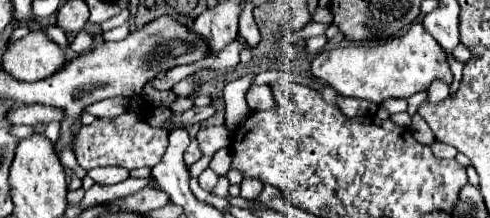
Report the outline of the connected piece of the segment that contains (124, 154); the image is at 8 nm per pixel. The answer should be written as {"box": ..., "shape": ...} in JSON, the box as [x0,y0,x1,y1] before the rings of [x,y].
{"box":[75,109,167,171],"shape":[[[129,109],[119,117],[99,117],[91,125],[81,125],[79,133],[75,137],[75,157],[79,165],[89,171],[93,167],[101,165],[119,165],[125,169],[137,169],[137,167],[153,167],[161,161],[165,149],[167,149],[167,129],[153,129],[147,121],[147,109],[135,111]]]}

